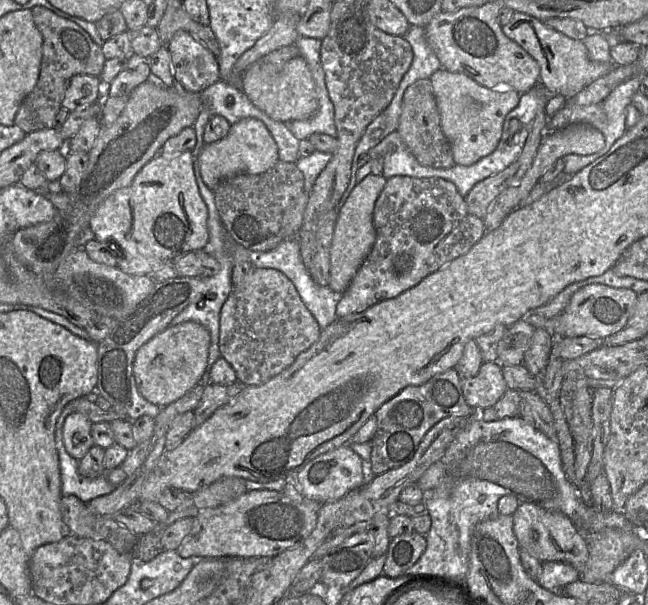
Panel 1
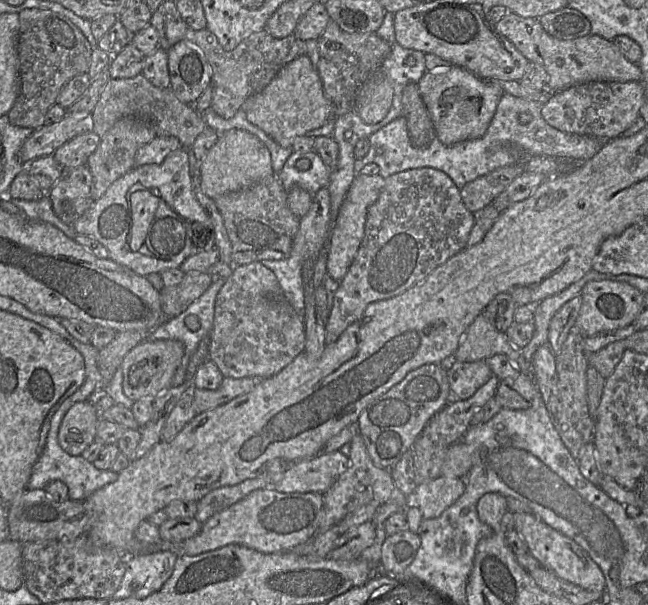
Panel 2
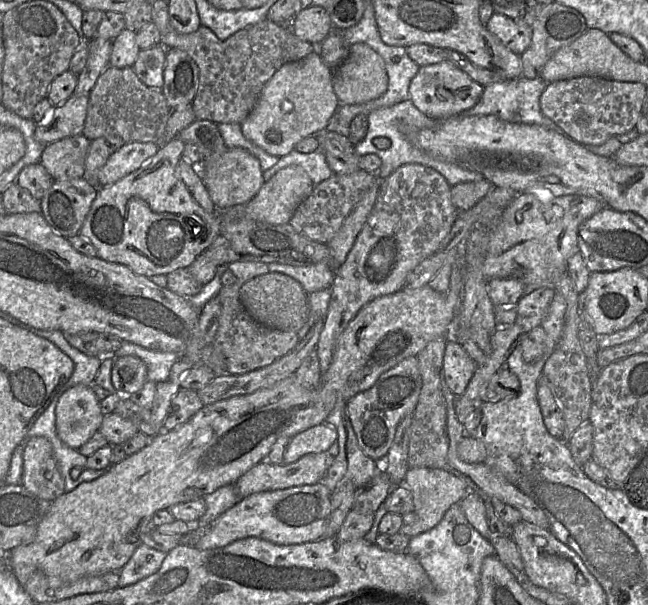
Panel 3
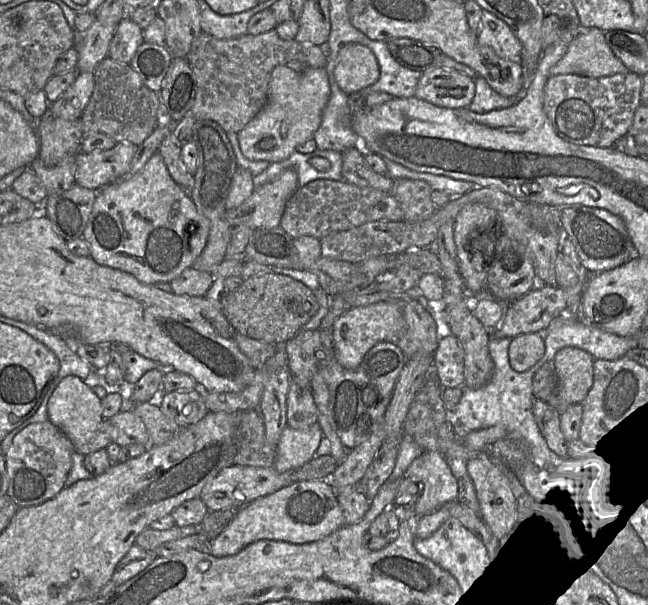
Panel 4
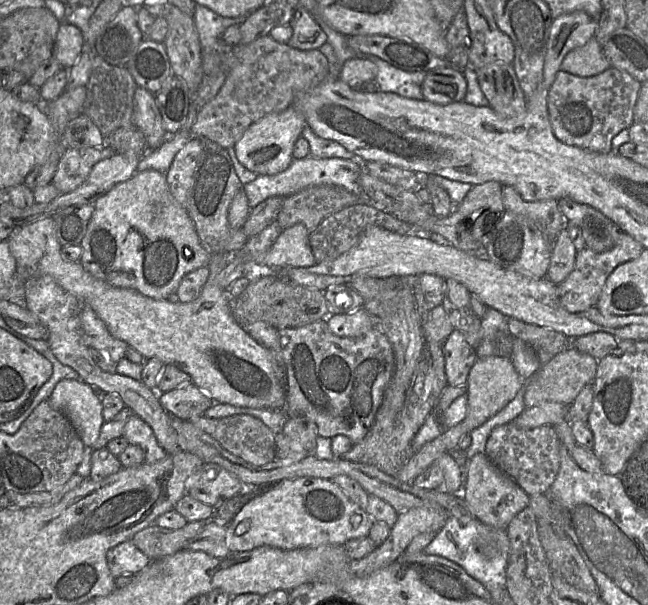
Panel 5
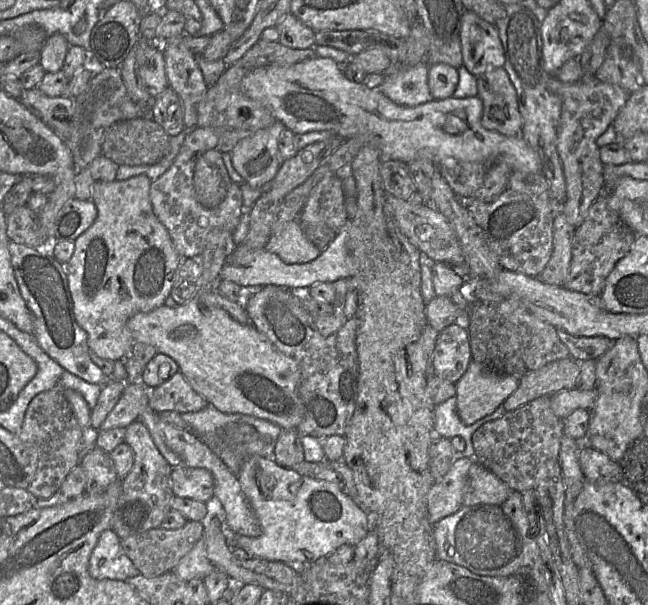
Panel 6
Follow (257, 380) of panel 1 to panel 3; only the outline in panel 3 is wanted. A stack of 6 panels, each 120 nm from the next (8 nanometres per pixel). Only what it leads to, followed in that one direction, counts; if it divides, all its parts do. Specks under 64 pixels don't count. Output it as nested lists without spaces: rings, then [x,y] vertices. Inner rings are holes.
[[[234,261],[227,268],[237,279],[232,285],[222,286],[217,294],[221,304],[221,314],[214,344],[224,356],[226,373],[238,375],[273,363],[293,349],[300,339],[297,332],[272,329],[257,323],[247,313],[239,299],[240,288],[245,282],[271,272],[267,264],[260,261]]]

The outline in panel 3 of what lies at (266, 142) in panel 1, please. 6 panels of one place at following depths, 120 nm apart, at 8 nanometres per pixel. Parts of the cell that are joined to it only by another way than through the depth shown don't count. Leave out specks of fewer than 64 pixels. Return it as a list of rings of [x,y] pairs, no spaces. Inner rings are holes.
[[[228,148],[214,161],[206,161],[199,168],[204,186],[217,210],[246,204],[265,183],[259,160],[242,148]]]

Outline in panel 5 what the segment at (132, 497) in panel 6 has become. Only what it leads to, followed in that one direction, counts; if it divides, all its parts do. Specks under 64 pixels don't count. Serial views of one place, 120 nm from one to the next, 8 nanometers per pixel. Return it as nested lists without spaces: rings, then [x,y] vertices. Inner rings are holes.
[[[132,413],[124,425],[122,436],[131,445],[138,445],[144,451],[144,462],[155,463],[167,455],[158,443],[151,427]]]

